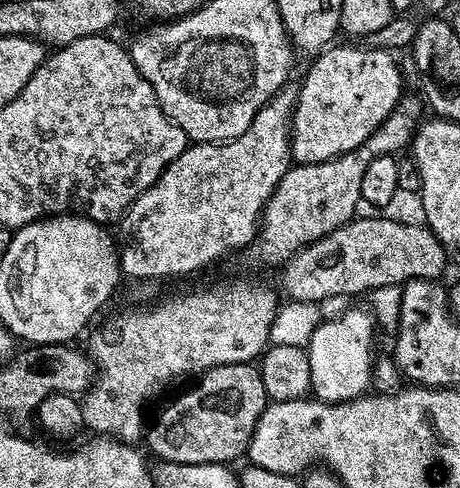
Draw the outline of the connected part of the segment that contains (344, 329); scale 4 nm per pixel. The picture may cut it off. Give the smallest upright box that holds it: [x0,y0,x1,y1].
[307,308,375,404]

